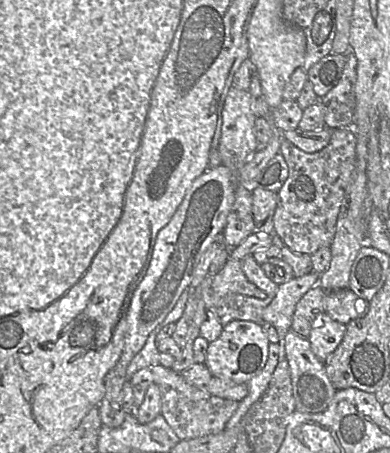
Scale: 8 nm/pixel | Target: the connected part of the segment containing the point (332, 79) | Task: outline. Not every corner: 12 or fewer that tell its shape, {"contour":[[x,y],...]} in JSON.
{"contour":[[330,54],[307,70],[319,98],[338,84],[346,55]]}

